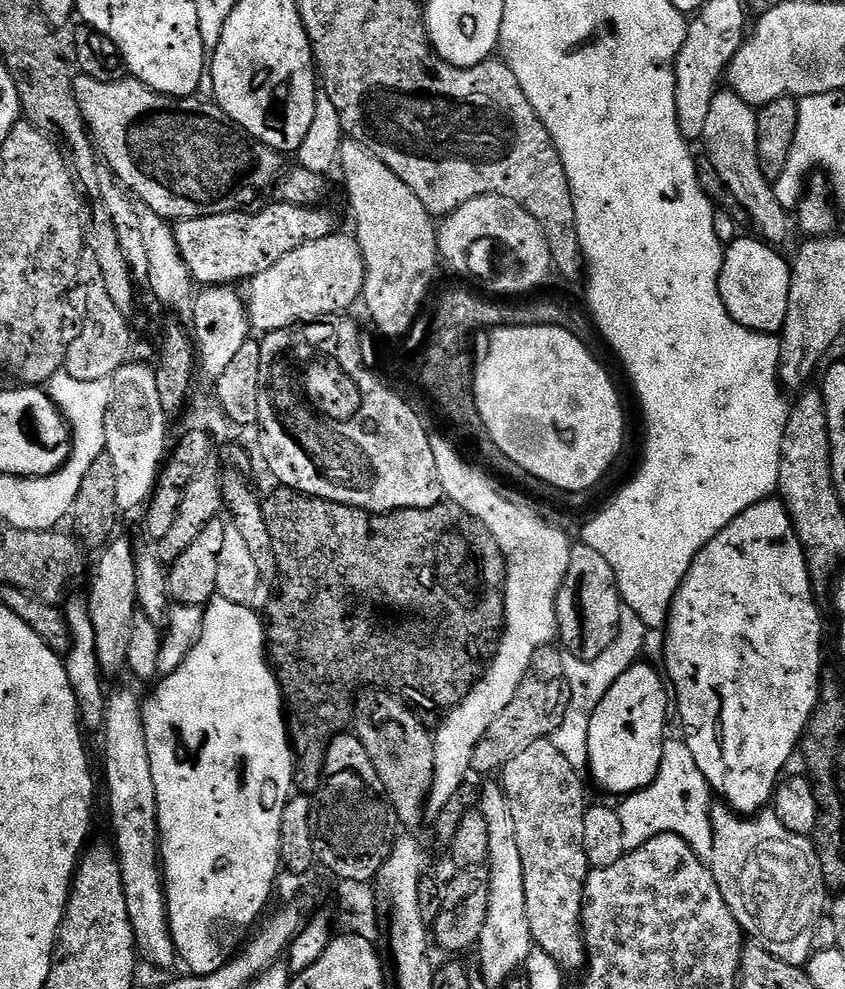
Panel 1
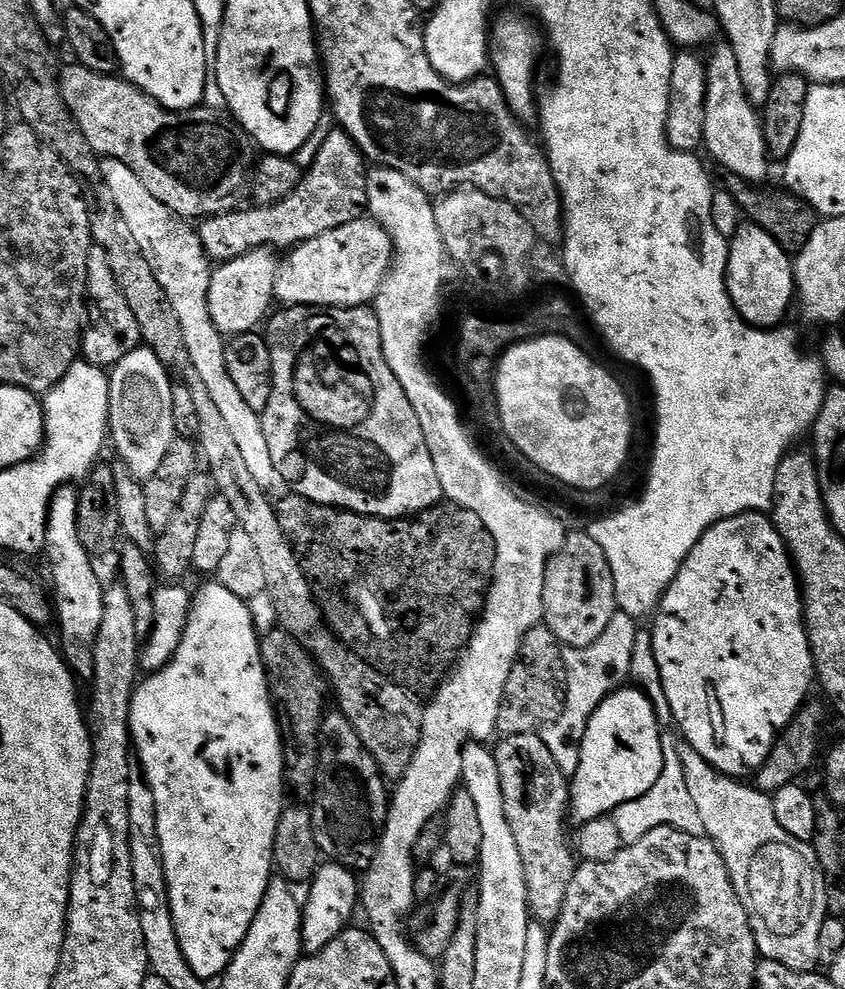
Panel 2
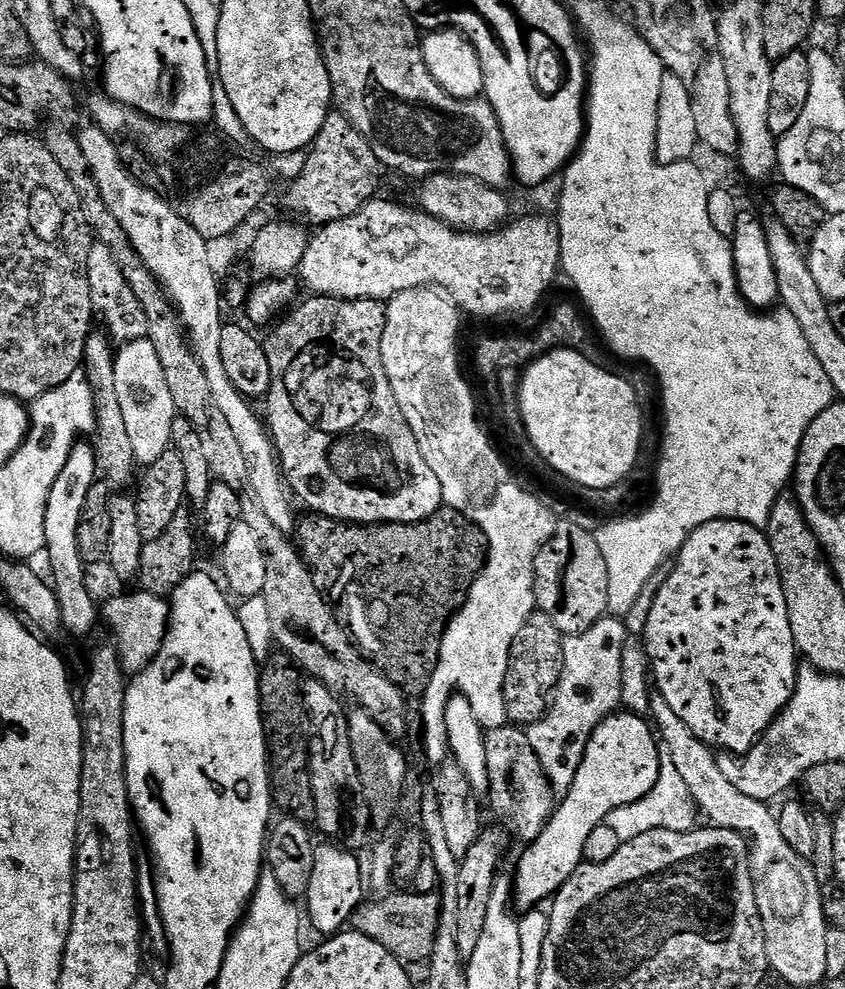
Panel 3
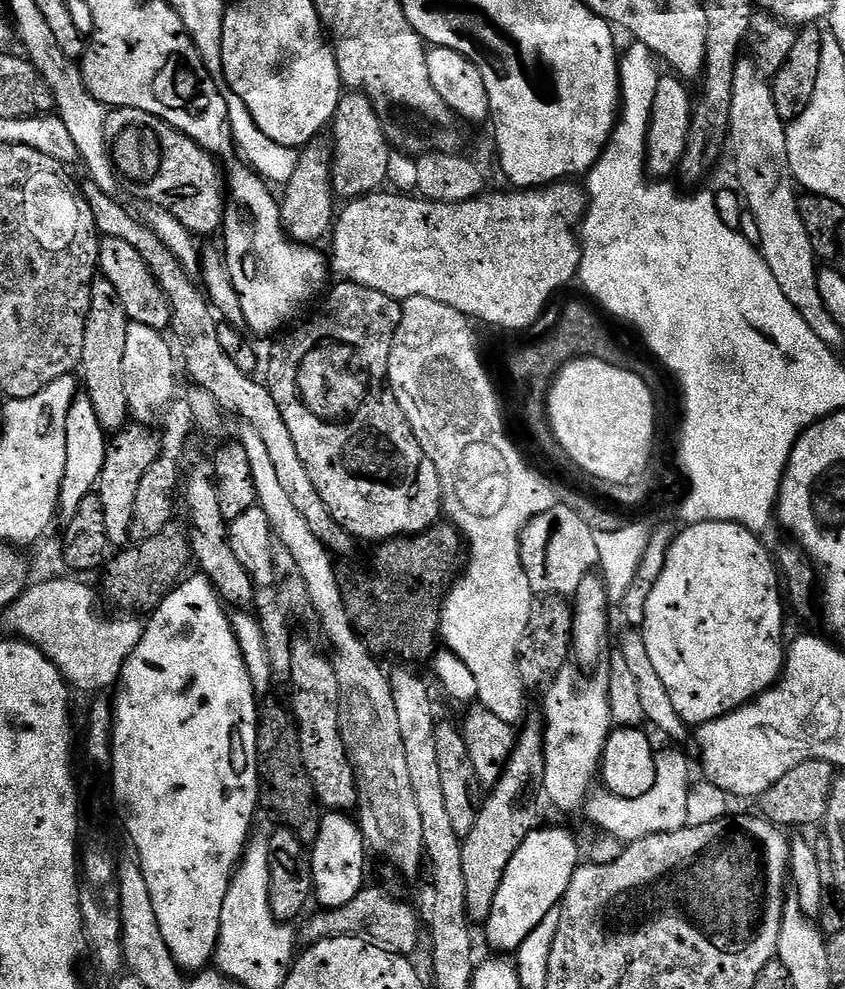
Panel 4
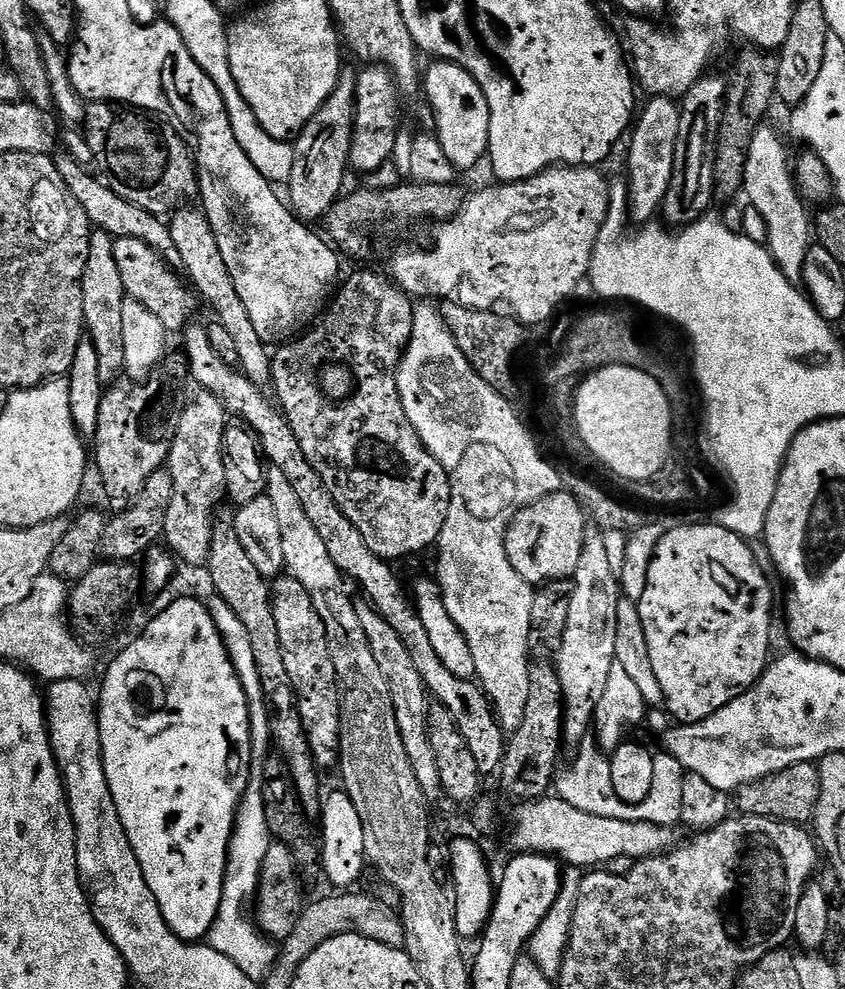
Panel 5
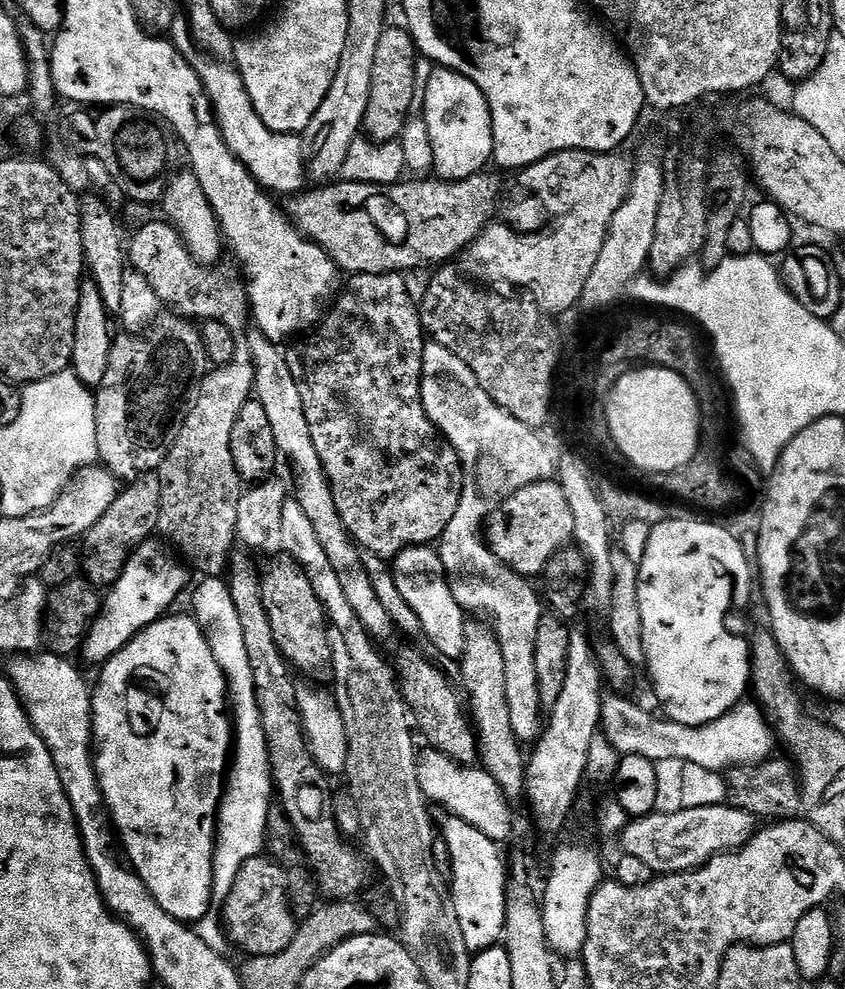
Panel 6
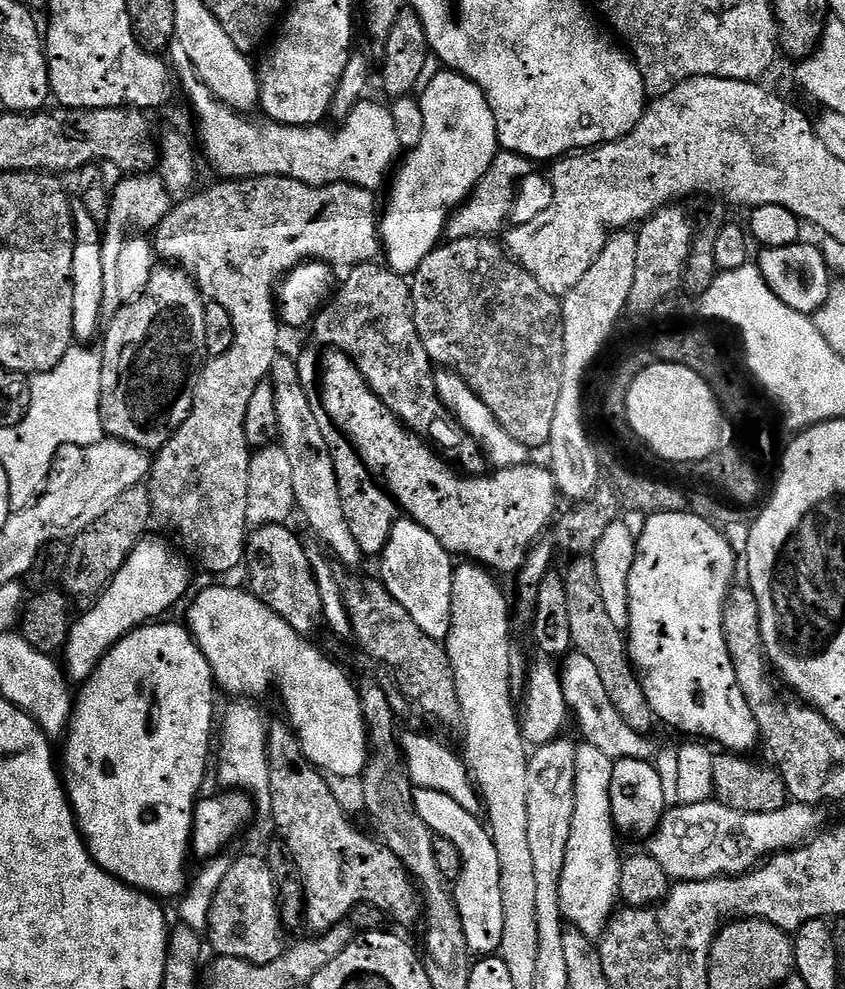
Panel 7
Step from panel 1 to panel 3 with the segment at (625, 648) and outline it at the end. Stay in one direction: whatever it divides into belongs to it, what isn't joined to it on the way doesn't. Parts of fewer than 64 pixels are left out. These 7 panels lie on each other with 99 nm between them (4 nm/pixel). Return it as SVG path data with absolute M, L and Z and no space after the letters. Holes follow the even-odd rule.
M605 614L581 635L565 636L563 642L564 678L558 702L550 717L527 727L530 744L558 796L569 792L593 730L619 709L622 688L622 649L630 639L623 619Z

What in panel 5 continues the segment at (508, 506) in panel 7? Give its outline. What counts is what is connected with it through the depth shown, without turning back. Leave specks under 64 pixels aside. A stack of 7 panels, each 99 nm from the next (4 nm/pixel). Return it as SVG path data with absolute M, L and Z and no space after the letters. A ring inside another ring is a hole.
M563 490L551 492L549 496L535 500L508 523L504 541L506 542L506 558L510 558L510 566L514 566L514 570L518 570L518 574L523 580L533 586L546 584L549 580L567 580L575 577L578 570L578 558L582 558L582 546L586 531L584 522L586 524L586 515L583 509L568 492Z

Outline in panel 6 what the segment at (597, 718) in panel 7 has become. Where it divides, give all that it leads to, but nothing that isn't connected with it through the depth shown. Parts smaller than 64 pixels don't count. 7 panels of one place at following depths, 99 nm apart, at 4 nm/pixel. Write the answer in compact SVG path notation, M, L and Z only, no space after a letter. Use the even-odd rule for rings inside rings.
M623 695L613 696L616 696L613 700L605 699L601 703L600 727L602 735L610 742L610 746L614 746L614 750L620 752L621 757L637 756L653 762L678 758L683 764L693 763L724 774L733 768L745 768L747 764L763 764L773 759L775 752L772 751L778 748L772 725L755 702L741 702L722 718L695 728L659 715L651 716L646 709L623 700L620 697Z

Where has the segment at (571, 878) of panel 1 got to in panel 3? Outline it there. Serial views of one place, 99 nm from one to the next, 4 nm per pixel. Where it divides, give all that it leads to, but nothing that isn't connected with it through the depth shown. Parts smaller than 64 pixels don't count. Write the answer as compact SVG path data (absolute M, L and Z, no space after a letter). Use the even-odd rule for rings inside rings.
M520 726L489 728L485 731L486 766L490 770L490 801L500 811L500 816L508 826L512 826L517 838L531 842L542 834L546 822L556 811L558 795L544 773L527 731Z

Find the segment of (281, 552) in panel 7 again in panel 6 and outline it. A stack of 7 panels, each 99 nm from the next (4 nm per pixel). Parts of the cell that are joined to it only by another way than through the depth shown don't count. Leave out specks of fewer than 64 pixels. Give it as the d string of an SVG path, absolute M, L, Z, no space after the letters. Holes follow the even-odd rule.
M276 554L265 560L268 561L260 568L260 585L266 614L270 614L270 630L274 630L274 642L278 642L278 650L282 650L289 665L301 677L304 675L309 681L320 682L316 680L324 675L327 677L332 670L328 619L322 602L318 602L318 594L314 594L310 578L306 578L302 566L294 557Z

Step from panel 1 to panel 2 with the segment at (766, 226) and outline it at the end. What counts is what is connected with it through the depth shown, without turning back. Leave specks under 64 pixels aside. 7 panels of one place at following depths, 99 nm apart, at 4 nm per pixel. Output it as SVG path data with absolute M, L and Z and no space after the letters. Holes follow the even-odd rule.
M735 66L728 68L708 68L708 88L704 98L706 108L706 130L703 147L740 182L756 186L768 176L770 157L764 141L764 131L760 125L761 115L757 105L748 100L742 86L742 78Z

